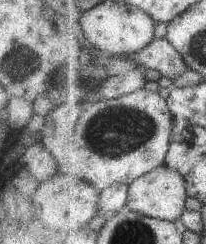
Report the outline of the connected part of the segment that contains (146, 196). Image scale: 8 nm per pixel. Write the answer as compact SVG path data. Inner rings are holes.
M164 165L134 181L129 189L126 211L176 221L187 210L188 196L186 176Z

